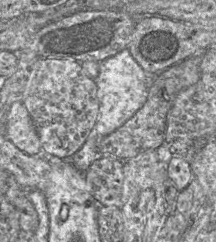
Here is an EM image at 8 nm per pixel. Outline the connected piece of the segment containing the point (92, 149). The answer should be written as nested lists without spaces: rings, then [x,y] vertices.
[[[128,49],[100,62],[99,74],[94,80],[99,100],[98,117],[83,146],[70,158],[70,162],[77,169],[86,173],[93,161],[100,156],[98,140],[121,127],[144,105],[148,96],[149,79],[152,78],[136,62]]]

